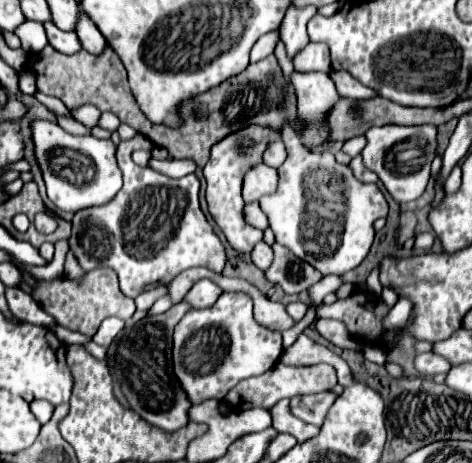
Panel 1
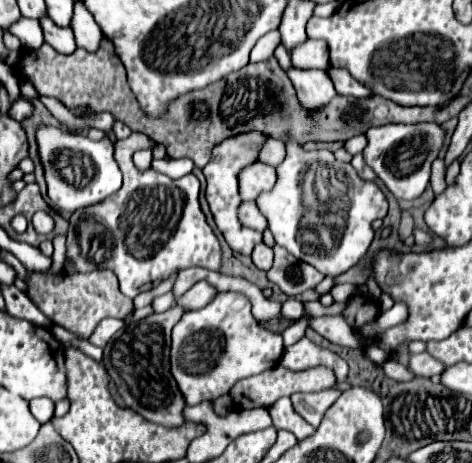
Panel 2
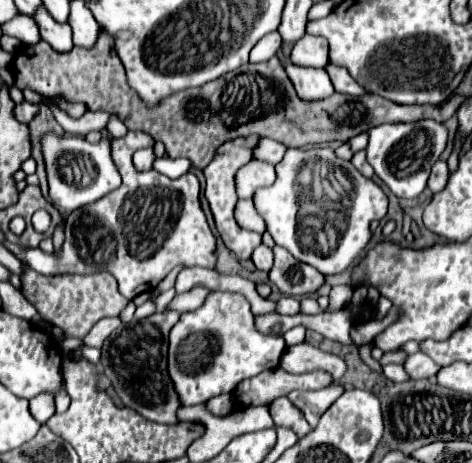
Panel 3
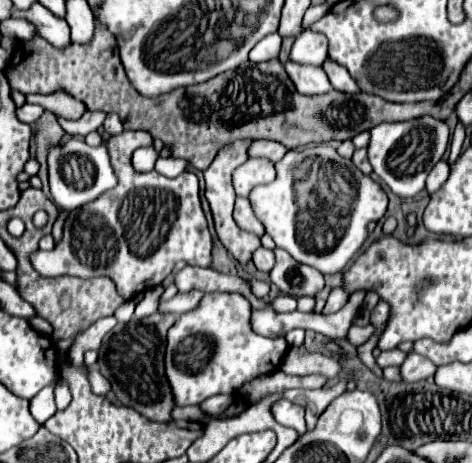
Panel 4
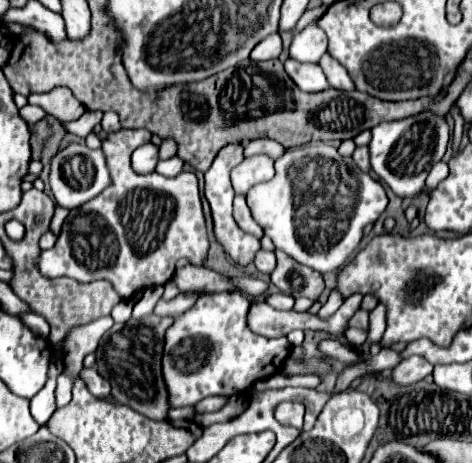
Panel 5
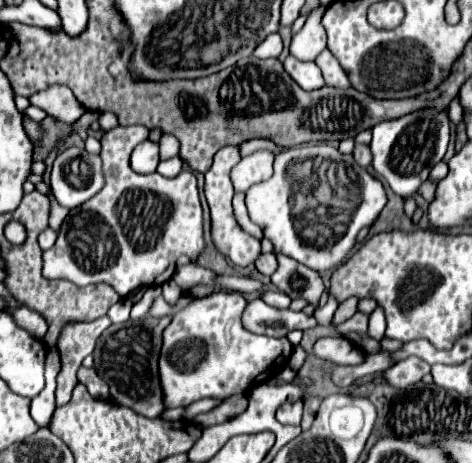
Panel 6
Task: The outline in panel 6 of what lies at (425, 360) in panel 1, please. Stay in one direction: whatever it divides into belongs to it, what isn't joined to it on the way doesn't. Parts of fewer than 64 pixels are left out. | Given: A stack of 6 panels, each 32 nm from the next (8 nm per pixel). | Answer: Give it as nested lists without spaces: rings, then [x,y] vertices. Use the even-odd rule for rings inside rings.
[[[412,356],[412,358],[400,360],[394,366],[386,368],[382,372],[382,378],[392,388],[406,388],[410,384],[420,382],[428,372],[430,372],[430,364],[424,364],[424,362],[416,360],[416,356]]]

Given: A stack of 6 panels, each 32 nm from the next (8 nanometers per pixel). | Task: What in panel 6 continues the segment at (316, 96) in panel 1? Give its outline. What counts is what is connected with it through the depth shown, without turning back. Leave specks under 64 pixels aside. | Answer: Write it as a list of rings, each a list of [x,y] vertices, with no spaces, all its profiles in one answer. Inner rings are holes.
[[[288,56],[284,60],[286,72],[294,78],[294,82],[304,90],[316,90],[324,86],[324,78],[320,76],[320,68],[316,68],[314,62],[300,62],[294,56]]]

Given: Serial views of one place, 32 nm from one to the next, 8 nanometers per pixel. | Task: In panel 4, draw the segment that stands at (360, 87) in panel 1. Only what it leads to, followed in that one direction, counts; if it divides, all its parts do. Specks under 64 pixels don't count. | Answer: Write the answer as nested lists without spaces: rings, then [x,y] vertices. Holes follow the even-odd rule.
[[[326,58],[324,64],[322,64],[322,68],[328,74],[328,80],[330,80],[330,84],[332,84],[334,90],[340,90],[340,92],[360,92],[358,84],[352,80],[352,76],[348,74],[348,70],[344,70],[332,58]]]

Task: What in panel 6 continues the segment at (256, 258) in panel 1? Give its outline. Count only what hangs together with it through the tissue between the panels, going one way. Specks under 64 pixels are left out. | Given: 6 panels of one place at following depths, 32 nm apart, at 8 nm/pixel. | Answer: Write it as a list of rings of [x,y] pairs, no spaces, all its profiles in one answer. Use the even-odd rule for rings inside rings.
[[[270,252],[270,254],[260,254],[260,258],[256,260],[256,268],[258,268],[260,274],[272,276],[272,274],[276,272],[276,268],[278,268],[278,262],[276,262],[274,252]]]

